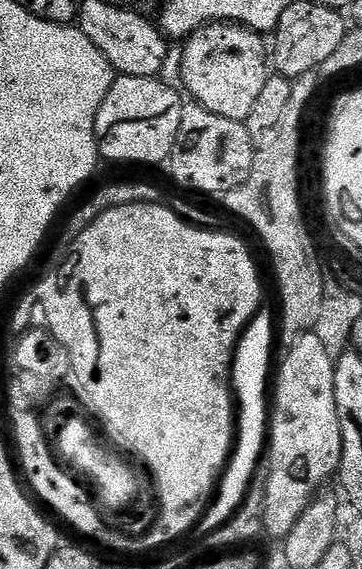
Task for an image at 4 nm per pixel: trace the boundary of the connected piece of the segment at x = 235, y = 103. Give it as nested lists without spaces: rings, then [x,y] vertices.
[[[212,23],[192,33],[184,42],[185,49],[181,57],[181,77],[193,95],[192,100],[225,119],[246,122],[249,112],[253,111],[254,101],[262,92],[269,76],[269,59],[268,56],[267,59],[265,57],[263,41],[264,38],[255,30],[234,23]]]

